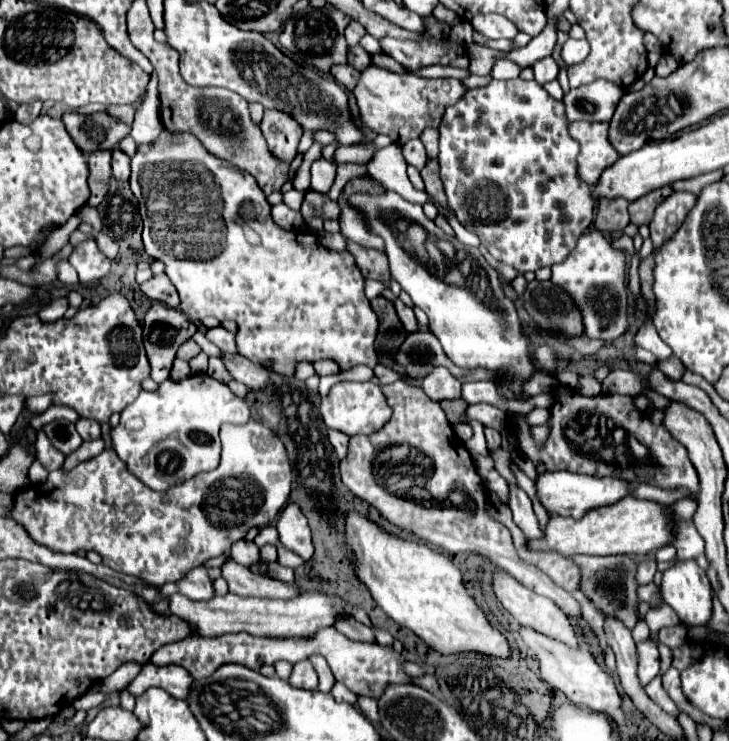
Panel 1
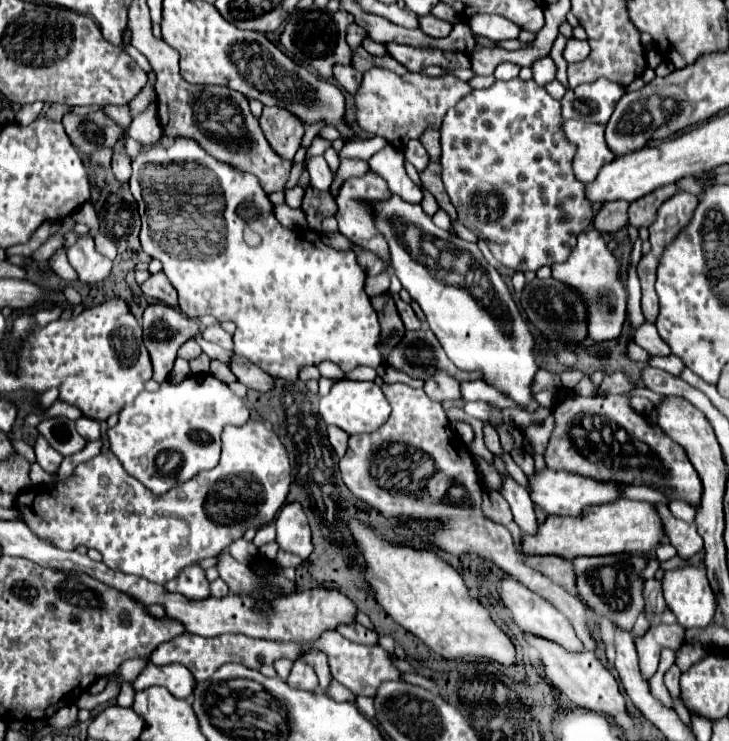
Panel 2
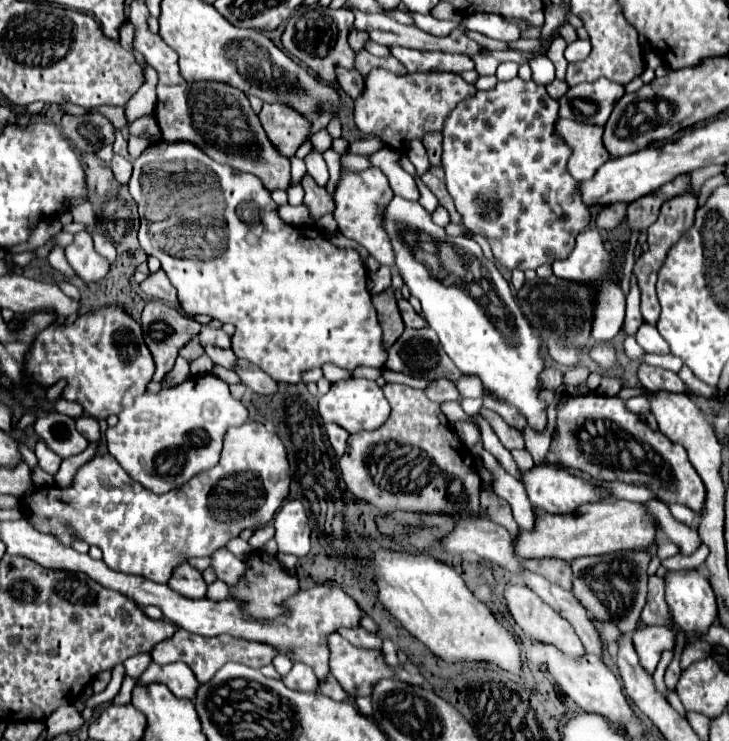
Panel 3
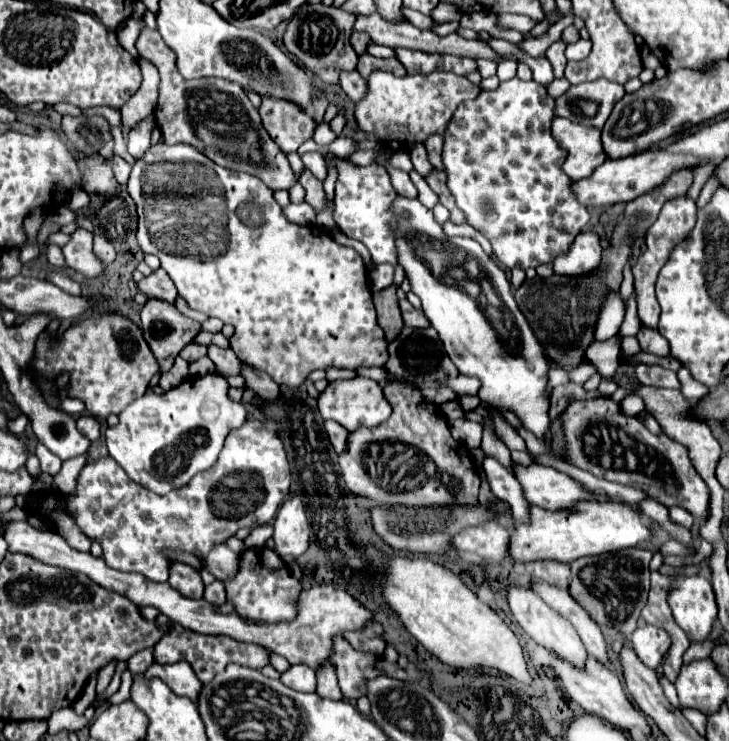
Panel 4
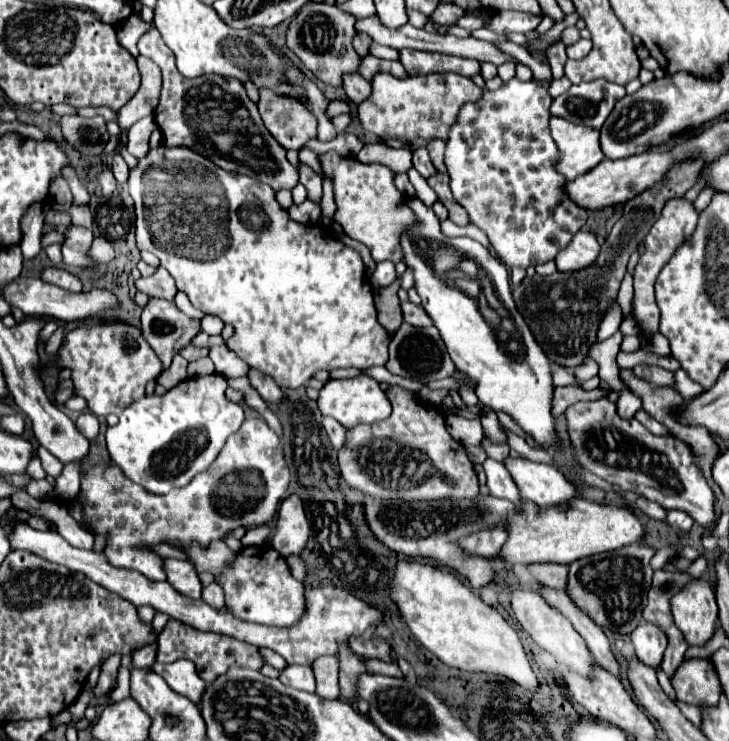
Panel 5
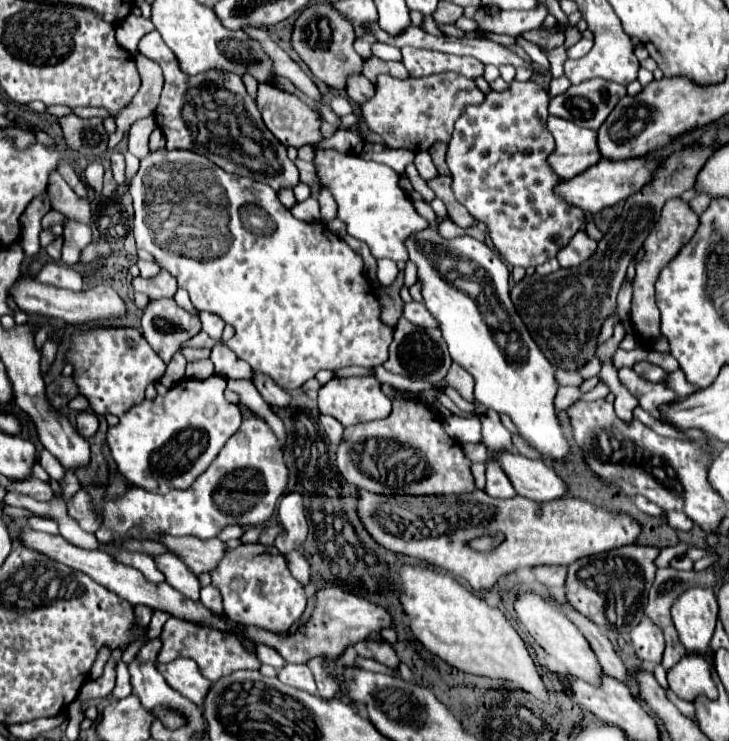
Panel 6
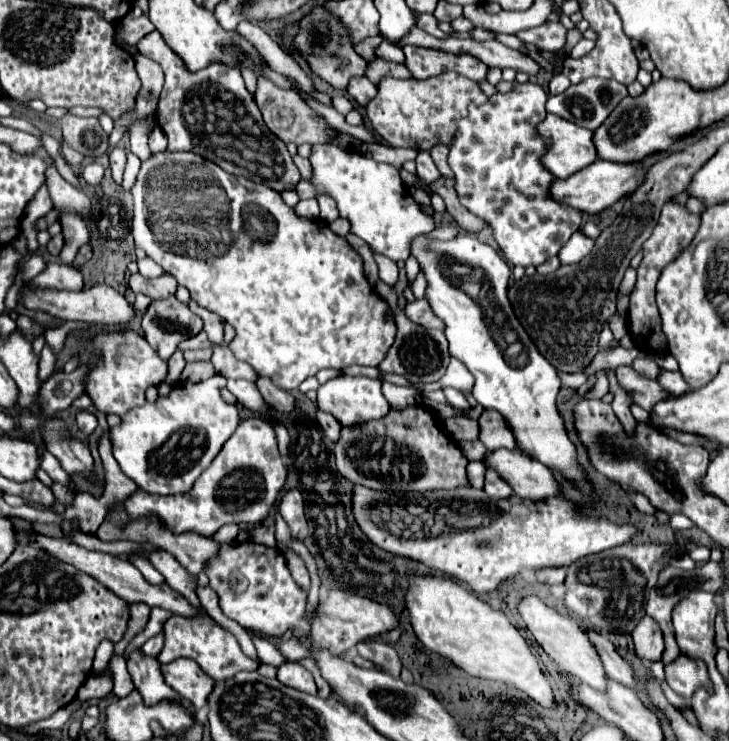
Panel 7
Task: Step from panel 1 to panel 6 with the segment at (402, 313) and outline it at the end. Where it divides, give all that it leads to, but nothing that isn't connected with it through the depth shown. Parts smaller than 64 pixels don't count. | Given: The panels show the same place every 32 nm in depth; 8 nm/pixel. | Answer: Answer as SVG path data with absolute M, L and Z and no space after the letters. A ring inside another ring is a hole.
M424 302L404 304L404 316L412 324L416 324L416 326L422 326L422 328L438 328L438 322L434 322L434 316L426 310L426 304Z

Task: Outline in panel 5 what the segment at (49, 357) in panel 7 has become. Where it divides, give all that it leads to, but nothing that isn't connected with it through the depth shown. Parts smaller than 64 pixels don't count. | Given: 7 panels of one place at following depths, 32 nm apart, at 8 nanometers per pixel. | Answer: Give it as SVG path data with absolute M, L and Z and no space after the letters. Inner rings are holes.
M66 323L58 327L52 336L46 340L46 344L44 344L44 352L46 352L48 356L54 356L54 354L60 350L60 346L64 338L65 325Z

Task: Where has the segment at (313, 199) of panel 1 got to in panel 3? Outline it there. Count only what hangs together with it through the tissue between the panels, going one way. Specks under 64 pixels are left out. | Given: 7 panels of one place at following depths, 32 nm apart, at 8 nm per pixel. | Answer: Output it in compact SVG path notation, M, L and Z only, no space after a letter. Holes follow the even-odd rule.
M304 174L304 178L300 180L306 196L304 196L304 204L312 210L312 216L318 218L326 212L332 212L334 210L334 200L332 196L322 188L322 186L316 186L314 178L310 174Z

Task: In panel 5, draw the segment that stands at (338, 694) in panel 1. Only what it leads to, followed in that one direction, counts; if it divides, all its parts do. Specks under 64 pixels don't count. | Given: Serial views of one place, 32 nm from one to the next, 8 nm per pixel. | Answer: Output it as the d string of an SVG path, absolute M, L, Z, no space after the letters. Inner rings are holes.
M322 656L318 660L314 660L314 676L316 676L316 684L318 690L316 694L328 700L334 700L340 696L340 688L338 688L338 660L334 656Z

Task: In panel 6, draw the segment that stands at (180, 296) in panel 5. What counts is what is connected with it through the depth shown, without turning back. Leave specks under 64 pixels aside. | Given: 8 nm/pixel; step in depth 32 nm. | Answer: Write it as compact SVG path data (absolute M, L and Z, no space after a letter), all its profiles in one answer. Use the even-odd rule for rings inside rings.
M178 288L173 298L181 308L184 308L184 310L190 312L191 314L198 315L198 311L196 311L193 307L187 291Z

